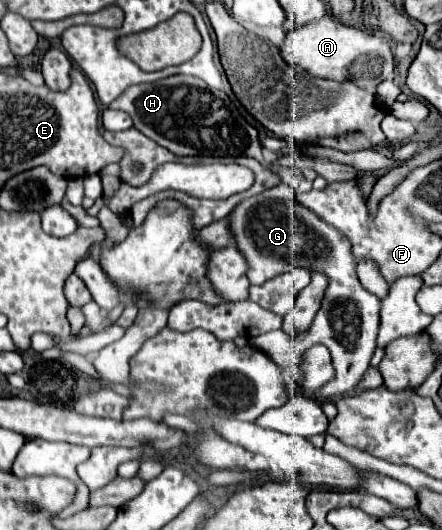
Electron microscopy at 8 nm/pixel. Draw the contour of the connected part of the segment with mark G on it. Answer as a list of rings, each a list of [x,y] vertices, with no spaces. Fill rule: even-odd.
[[[277,185],[273,189],[265,189],[263,193],[249,197],[241,201],[231,213],[229,213],[229,229],[235,239],[237,249],[247,261],[247,277],[251,283],[261,285],[263,281],[273,279],[275,275],[289,271],[293,267],[307,267],[309,271],[319,271],[327,275],[329,285],[325,289],[323,305],[311,323],[309,331],[297,341],[293,341],[293,351],[289,351],[289,359],[297,355],[297,375],[291,371],[287,373],[291,381],[301,387],[303,373],[301,373],[301,363],[303,363],[303,353],[313,347],[313,345],[325,345],[331,351],[331,363],[335,369],[335,377],[327,381],[319,391],[317,399],[331,399],[331,397],[341,397],[343,393],[349,393],[363,377],[363,373],[369,369],[373,351],[375,351],[375,341],[377,341],[377,331],[379,331],[379,309],[381,301],[369,293],[367,289],[361,287],[355,267],[357,261],[351,251],[349,239],[333,225],[325,223],[317,213],[307,209],[297,201],[297,195],[291,193],[287,199],[283,197],[283,187],[287,185]]]

